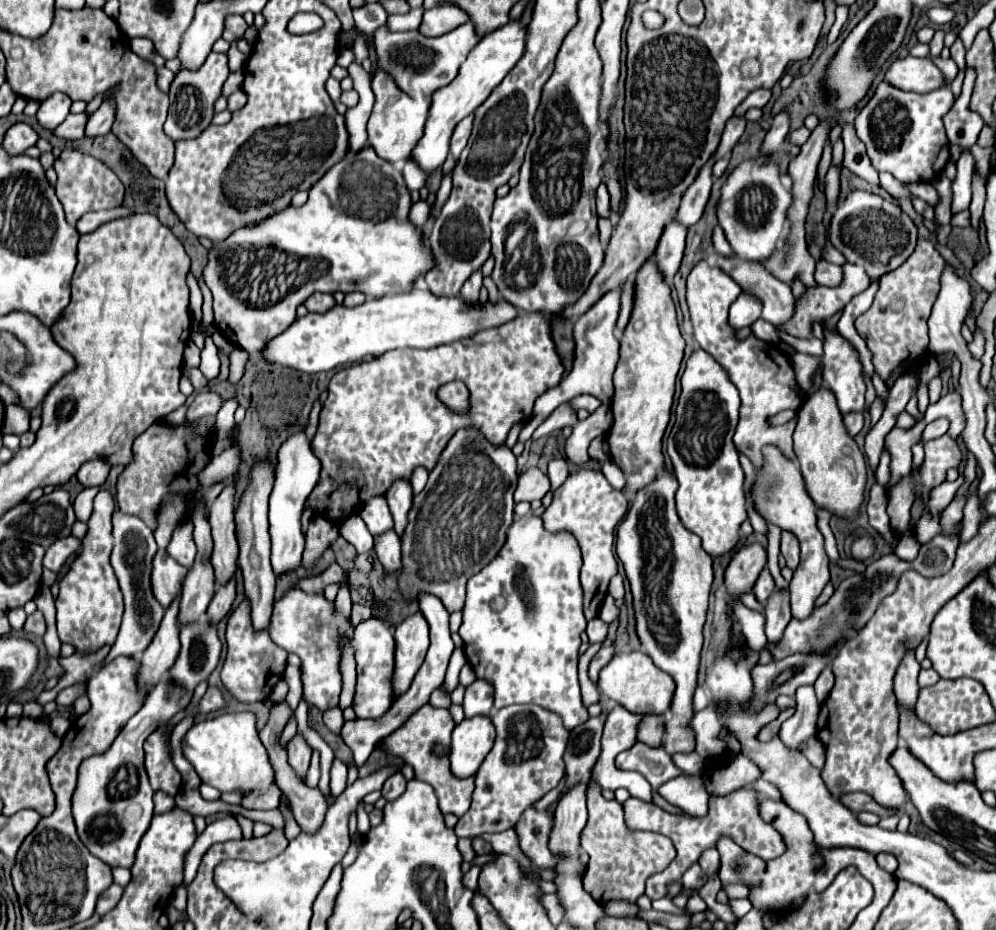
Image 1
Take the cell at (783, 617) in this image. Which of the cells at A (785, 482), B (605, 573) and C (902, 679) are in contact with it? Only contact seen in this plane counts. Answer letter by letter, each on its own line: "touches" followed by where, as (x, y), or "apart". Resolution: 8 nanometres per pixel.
A: touches (789, 603)
B: apart
C: apart

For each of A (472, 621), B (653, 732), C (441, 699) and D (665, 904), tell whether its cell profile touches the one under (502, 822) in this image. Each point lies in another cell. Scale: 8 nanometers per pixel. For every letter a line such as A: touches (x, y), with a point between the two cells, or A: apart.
A: touches (539, 706)
B: apart
C: apart
D: apart

